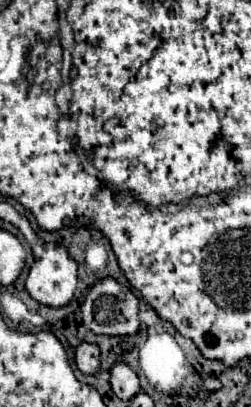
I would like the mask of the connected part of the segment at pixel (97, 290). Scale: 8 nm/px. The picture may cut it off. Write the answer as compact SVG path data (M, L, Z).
M114 278L94 284L82 304L82 320L94 334L136 334L138 298Z

